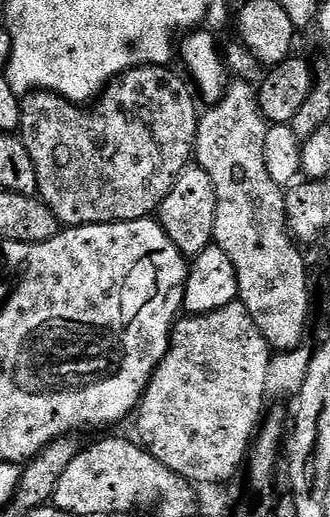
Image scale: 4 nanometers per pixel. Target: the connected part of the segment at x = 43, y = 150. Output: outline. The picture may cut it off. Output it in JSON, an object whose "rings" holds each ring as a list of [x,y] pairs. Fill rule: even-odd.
{"rings":[[[136,66],[134,70],[128,70],[120,78],[113,79],[88,108],[82,108],[76,102],[68,102],[66,98],[61,98],[57,94],[48,92],[34,92],[22,101],[19,137],[34,162],[38,178],[36,193],[41,201],[49,205],[51,212],[62,227],[94,226],[104,222],[130,222],[131,220],[139,220],[140,218],[156,215],[160,211],[163,200],[171,192],[171,188],[176,184],[178,176],[185,171],[186,166],[190,165],[197,146],[198,99],[191,89],[190,83],[184,77],[182,78],[169,66]]]}

